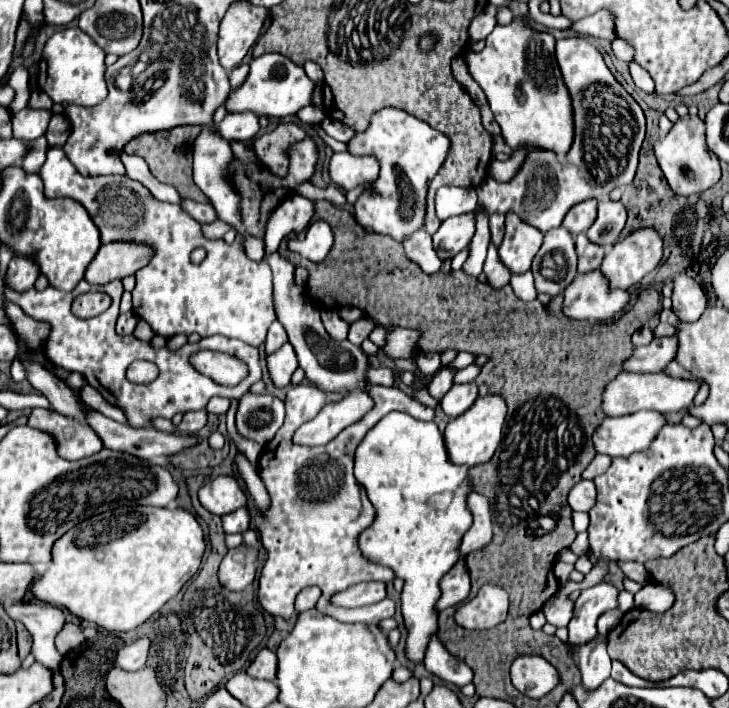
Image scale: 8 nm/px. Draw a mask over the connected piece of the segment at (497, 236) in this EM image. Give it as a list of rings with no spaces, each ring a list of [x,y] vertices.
[[[490,214],[490,232],[492,232],[492,242],[500,246],[500,240],[504,238],[504,216],[502,214]]]

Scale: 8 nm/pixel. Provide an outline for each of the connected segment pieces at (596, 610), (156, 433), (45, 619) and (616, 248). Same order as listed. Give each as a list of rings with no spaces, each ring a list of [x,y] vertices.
[[[600,582],[588,590],[582,590],[574,606],[574,618],[568,624],[570,644],[582,646],[588,640],[594,640],[598,634],[598,616],[614,608],[618,608],[618,590],[612,584]]]
[[[96,410],[88,414],[88,424],[94,428],[94,432],[98,432],[106,448],[128,452],[144,460],[172,456],[202,442],[196,436],[176,436],[156,428],[132,428],[128,424],[118,424]]]
[[[30,603],[30,606],[14,604],[6,612],[12,620],[20,620],[30,630],[34,638],[32,654],[36,656],[36,662],[52,670],[58,668],[62,662],[62,656],[56,650],[54,638],[66,624],[64,612],[58,606],[46,603]]]
[[[642,228],[618,240],[608,252],[600,270],[608,276],[610,286],[630,290],[652,272],[662,260],[662,238],[654,228]]]

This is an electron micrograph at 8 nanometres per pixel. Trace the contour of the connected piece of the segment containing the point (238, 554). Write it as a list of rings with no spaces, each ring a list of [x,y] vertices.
[[[238,546],[232,548],[220,564],[220,584],[228,590],[244,590],[256,578],[258,570],[258,548]]]

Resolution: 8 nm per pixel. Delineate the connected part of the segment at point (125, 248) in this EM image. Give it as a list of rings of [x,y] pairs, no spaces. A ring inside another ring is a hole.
[[[110,242],[104,244],[96,258],[86,270],[86,280],[90,284],[108,284],[112,280],[136,274],[150,262],[152,246],[138,242]]]

